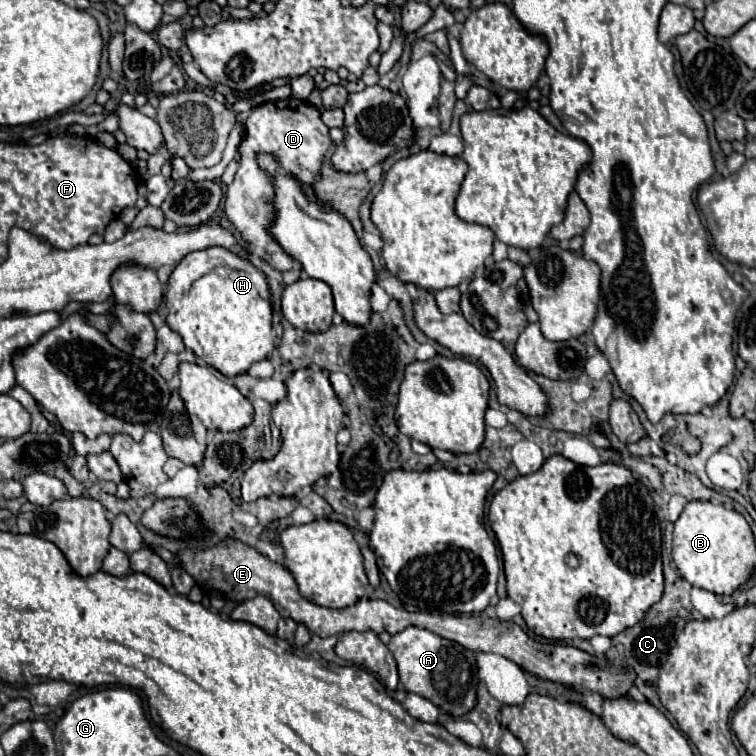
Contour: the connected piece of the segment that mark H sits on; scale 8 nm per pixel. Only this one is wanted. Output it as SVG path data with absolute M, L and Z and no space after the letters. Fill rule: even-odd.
M214 246L198 252L186 254L176 268L172 270L166 292L164 304L168 308L166 324L182 336L186 348L190 348L198 358L202 358L208 366L214 366L224 376L238 376L244 374L252 362L268 358L268 354L276 348L276 336L272 332L272 306L270 306L270 290L266 276L250 264L246 258L230 252L228 248ZM222 266L222 276L206 276L208 272Z

